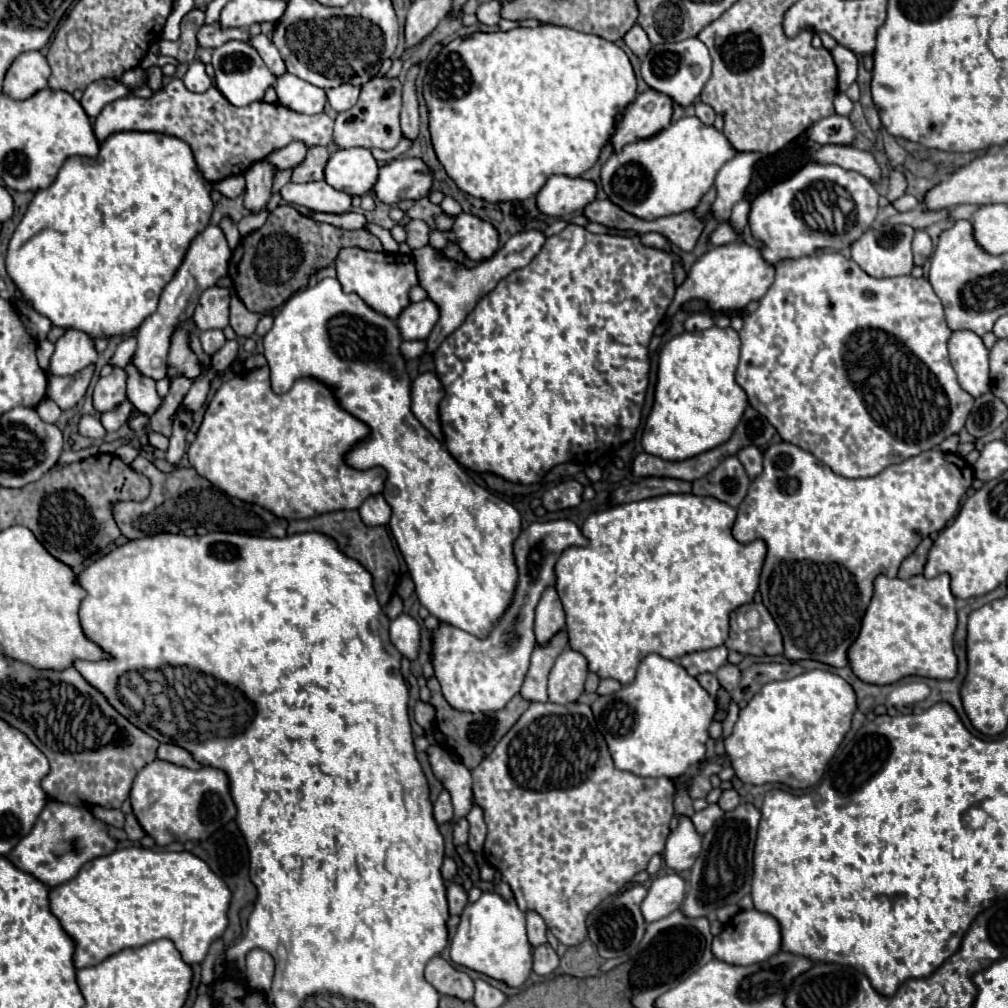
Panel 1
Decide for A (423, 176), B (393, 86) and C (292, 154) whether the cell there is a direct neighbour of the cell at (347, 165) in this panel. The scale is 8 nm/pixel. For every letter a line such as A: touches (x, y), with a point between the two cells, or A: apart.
A: touches (376, 179)
B: touches (353, 146)
C: apart

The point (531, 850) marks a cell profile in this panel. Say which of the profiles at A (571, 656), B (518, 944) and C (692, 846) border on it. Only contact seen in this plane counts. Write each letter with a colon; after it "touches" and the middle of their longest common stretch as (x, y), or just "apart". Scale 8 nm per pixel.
A: touches (562, 704)
B: touches (518, 906)
C: touches (665, 843)

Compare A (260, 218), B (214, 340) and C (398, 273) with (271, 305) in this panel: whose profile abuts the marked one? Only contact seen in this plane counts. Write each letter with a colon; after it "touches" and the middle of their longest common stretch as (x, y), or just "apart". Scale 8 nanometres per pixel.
A: touches (258, 228)
B: apart
C: touches (358, 247)

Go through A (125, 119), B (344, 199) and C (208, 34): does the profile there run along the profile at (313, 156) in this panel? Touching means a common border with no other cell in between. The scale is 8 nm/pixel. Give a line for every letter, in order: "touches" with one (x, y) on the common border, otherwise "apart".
A: touches (320, 145)
B: touches (307, 181)
C: apart

